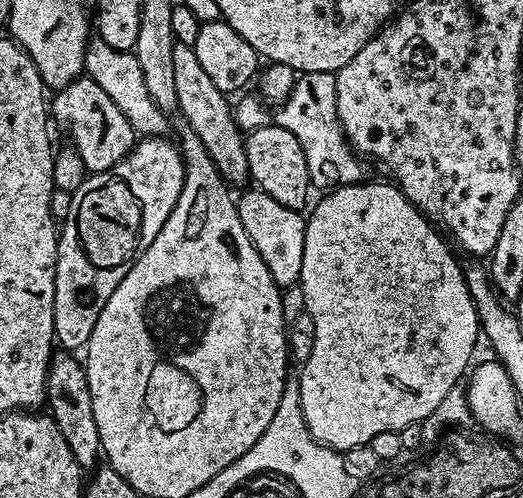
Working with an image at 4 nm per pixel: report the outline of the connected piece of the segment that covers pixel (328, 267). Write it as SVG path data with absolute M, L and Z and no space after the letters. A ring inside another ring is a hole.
M395 183L342 184L321 196L324 197L317 202L316 209L314 204L306 216L306 250L302 250L302 274L298 287L304 291L304 312L314 322L314 350L310 350L310 358L299 369L298 379L302 394L302 414L310 434L319 444L335 448L341 454L348 454L351 448L363 449L368 446L376 434L383 431L400 433L406 426L420 424L427 416L434 414L438 402L442 402L442 398L446 398L446 394L450 394L450 390L465 379L473 363L476 339L479 341L482 333L476 307L466 286L464 268L456 261L457 253L432 221L408 201L406 194Z

